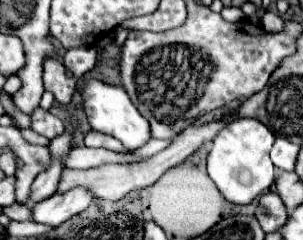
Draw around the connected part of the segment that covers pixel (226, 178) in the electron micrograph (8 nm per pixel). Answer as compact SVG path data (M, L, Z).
M238 118L230 122L214 138L208 154L208 176L220 190L220 194L232 204L250 204L256 196L266 192L274 182L274 164L270 160L270 148L274 144L274 134L252 118Z

